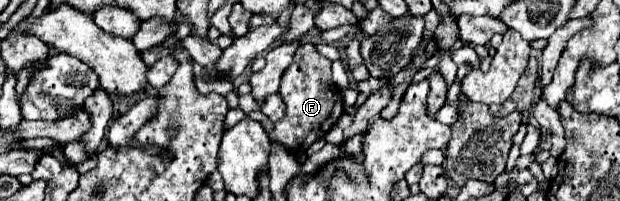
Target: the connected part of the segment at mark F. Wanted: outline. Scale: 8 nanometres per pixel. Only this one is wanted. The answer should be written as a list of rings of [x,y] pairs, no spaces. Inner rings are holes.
[[[302,44],[296,54],[292,66],[284,72],[280,84],[280,96],[286,104],[286,114],[278,122],[272,124],[268,132],[270,140],[280,142],[290,152],[300,154],[306,152],[318,138],[322,138],[344,114],[344,104],[338,86],[332,82],[330,74],[332,60],[324,58],[314,44]]]

